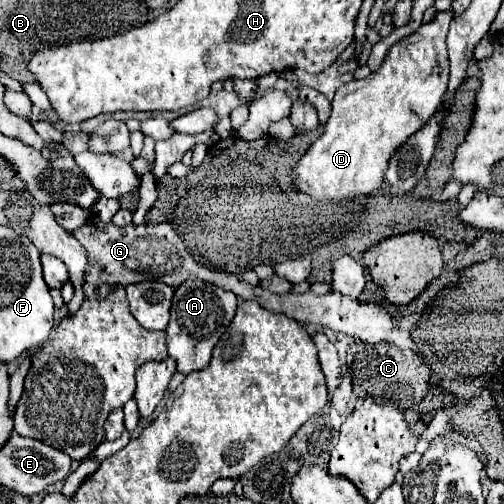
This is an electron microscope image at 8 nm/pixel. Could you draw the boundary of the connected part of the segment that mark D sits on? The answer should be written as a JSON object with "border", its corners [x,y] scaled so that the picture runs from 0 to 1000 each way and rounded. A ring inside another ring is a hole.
{"border":[[[867,24],[863,36],[847,48],[835,48],[819,71],[780,87],[768,99],[768,111],[748,143],[740,143],[720,159],[700,159],[692,167],[681,167],[665,183],[661,222],[645,246],[641,270],[609,298],[609,306],[581,333],[585,369],[593,373],[593,381],[605,381],[629,397],[641,397],[645,389],[653,397],[661,393],[681,397],[692,393],[696,385],[744,385],[752,377],[776,306],[819,262],[827,262],[843,242],[851,242],[855,230],[875,210],[891,163],[891,119],[887,119],[883,75],[895,40],[899,40],[899,24]]]}

